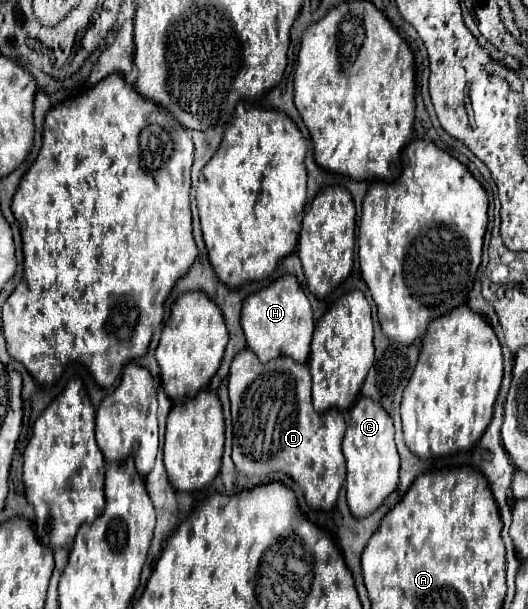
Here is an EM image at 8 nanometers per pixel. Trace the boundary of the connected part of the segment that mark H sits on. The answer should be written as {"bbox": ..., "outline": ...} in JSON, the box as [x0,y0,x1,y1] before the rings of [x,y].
{"bbox":[241,274,315,362],"outline":[[[283,274],[259,292],[249,294],[241,306],[241,326],[247,346],[255,350],[261,362],[269,362],[271,358],[279,356],[289,356],[295,362],[307,362],[315,324],[309,300],[301,290],[295,274]]]}

